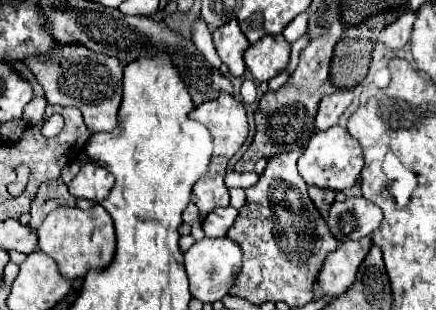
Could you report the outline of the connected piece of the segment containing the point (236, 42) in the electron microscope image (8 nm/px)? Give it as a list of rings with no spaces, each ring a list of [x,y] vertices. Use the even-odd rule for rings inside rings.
[[[233,18],[225,26],[219,26],[219,30],[213,32],[213,40],[215,40],[215,48],[217,48],[217,54],[221,56],[223,64],[229,66],[229,72],[233,76],[241,78],[245,74],[243,52],[247,50],[249,40],[241,32],[237,20]]]

